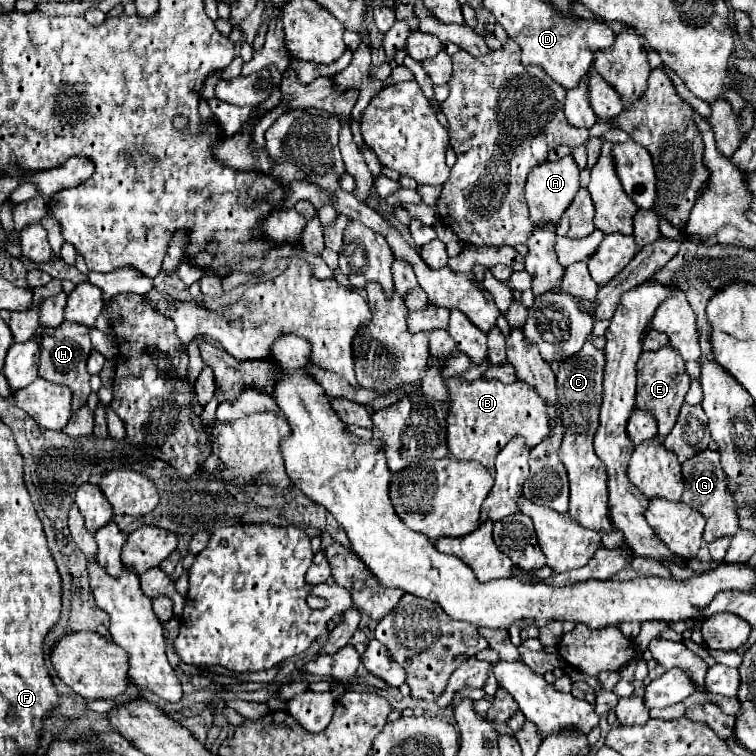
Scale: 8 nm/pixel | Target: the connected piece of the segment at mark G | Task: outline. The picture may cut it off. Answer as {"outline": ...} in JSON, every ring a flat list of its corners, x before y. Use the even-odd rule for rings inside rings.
{"outline":[[702,450,700,454,688,458,682,464,682,476,684,476,684,494,682,502,698,510,706,518,704,528,704,542,712,542,722,536,734,536,738,532,738,512,736,512,736,500,734,494,730,494,726,474,720,466,720,454,716,450]]}

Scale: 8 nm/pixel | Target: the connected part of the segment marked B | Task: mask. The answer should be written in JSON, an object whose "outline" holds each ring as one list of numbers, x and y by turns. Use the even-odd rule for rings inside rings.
{"outline":[[460,376,446,378,452,406,458,406,458,422,448,422,448,448,458,460,474,460,494,474,494,460,506,442,522,434,534,448,548,434,546,404,528,382,502,384,498,380,466,382]]}

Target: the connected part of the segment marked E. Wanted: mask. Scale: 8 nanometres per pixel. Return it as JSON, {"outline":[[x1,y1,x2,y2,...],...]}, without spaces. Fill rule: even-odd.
{"outline":[[666,346,656,352,642,352,638,360,638,392,636,392,636,406,642,410,650,410,658,422,658,440,670,432,676,424,676,416,684,404,684,396,690,388,690,376,684,368,684,360,674,348]]}

